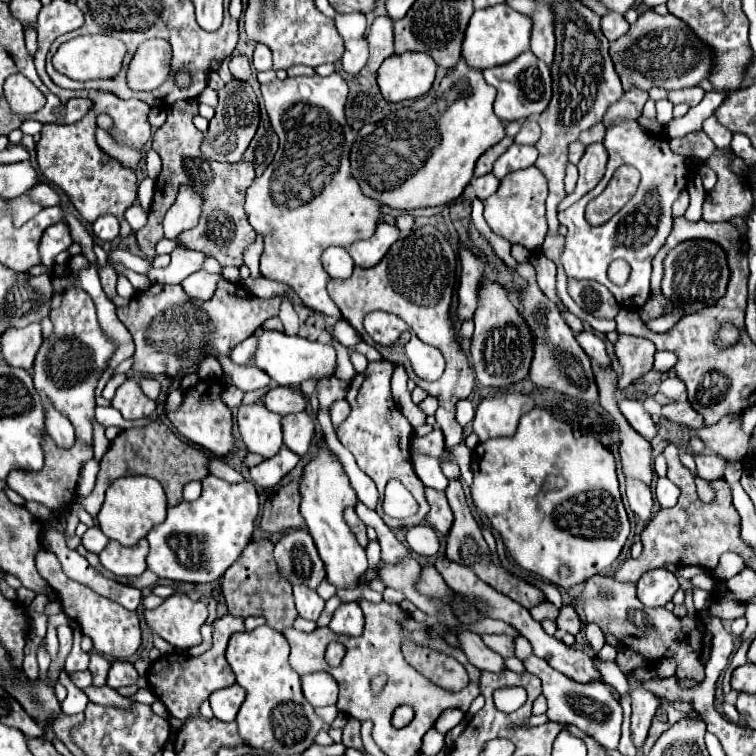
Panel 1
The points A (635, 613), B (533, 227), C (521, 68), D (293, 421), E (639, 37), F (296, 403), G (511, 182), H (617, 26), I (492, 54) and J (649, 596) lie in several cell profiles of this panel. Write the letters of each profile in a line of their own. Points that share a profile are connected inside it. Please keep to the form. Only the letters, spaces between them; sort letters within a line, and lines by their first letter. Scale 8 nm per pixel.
A
B G
C
D
E
F
H
I
J

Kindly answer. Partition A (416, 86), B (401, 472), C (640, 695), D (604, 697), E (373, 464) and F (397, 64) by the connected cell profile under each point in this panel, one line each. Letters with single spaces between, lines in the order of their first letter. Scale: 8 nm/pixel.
A F
B E
C
D

